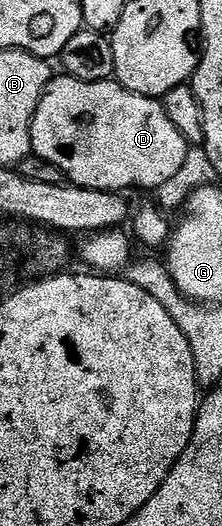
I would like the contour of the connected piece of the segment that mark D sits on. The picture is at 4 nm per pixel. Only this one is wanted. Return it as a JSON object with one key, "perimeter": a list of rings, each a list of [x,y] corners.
{"perimeter":[[[65,74],[55,75],[40,98],[40,106],[32,118],[30,133],[32,134],[33,155],[59,168],[66,175],[67,181],[79,188],[100,188],[103,192],[117,192],[119,194],[125,193],[127,191],[125,188],[162,188],[169,180],[176,179],[186,164],[186,151],[188,151],[186,139],[184,134],[180,134],[180,130],[176,130],[176,126],[172,126],[172,121],[168,118],[161,99],[136,94],[132,90],[128,90],[123,84],[119,84],[114,78],[100,82],[84,82]]]}

